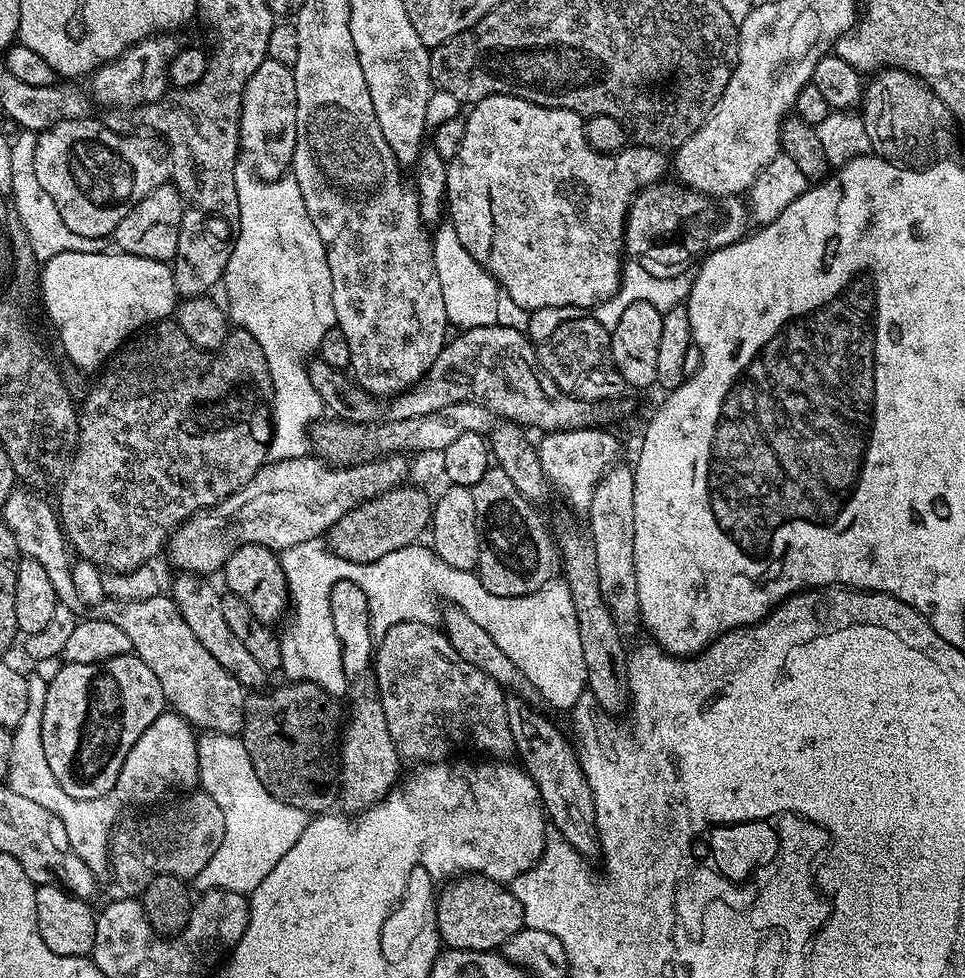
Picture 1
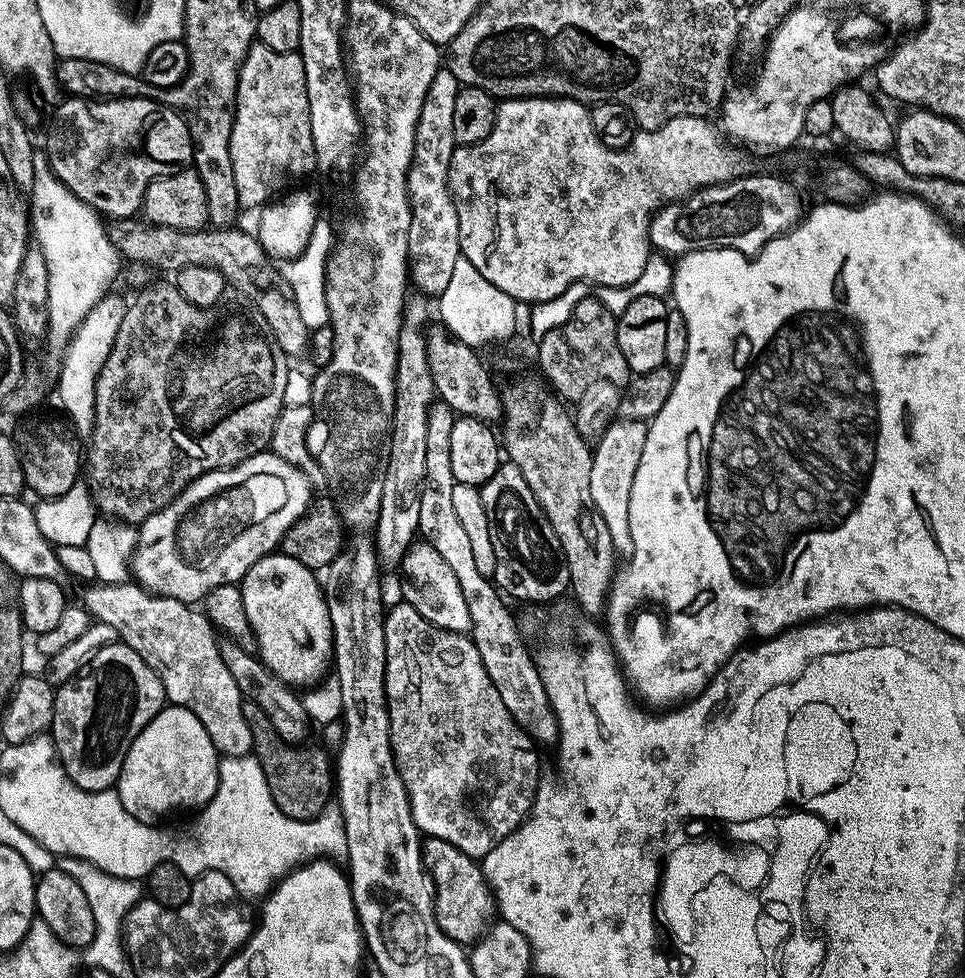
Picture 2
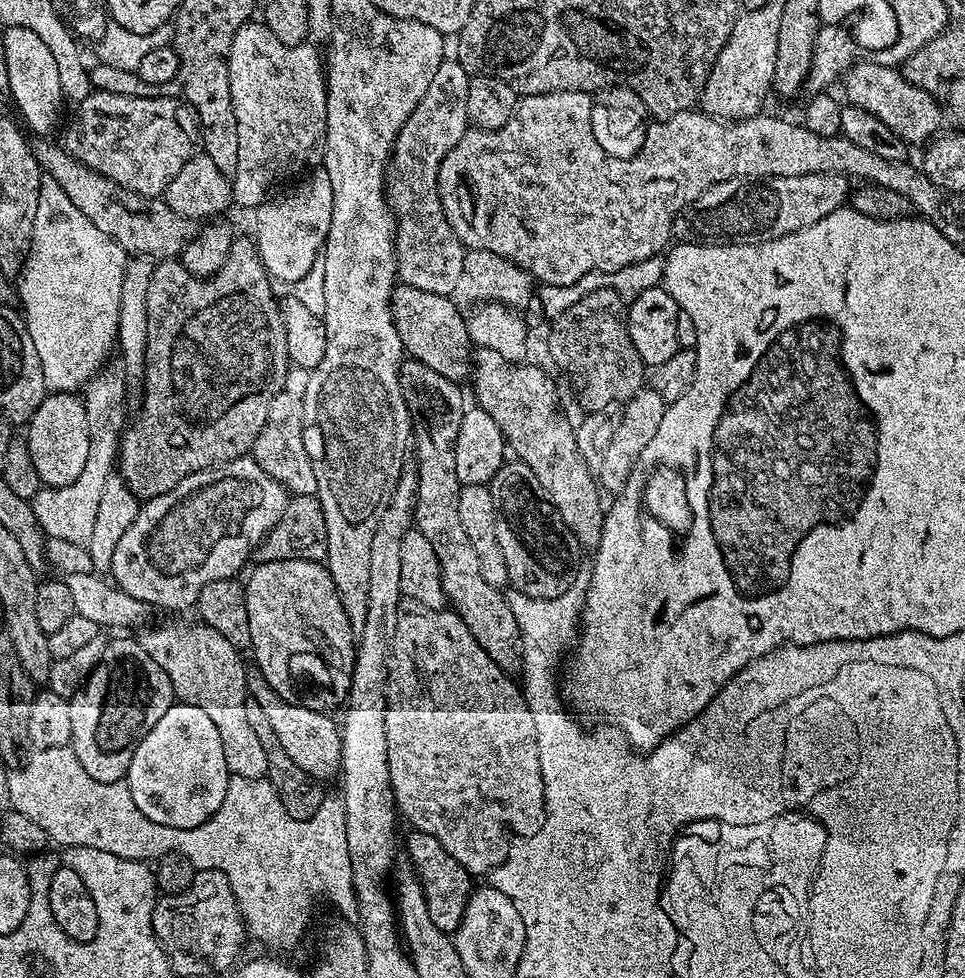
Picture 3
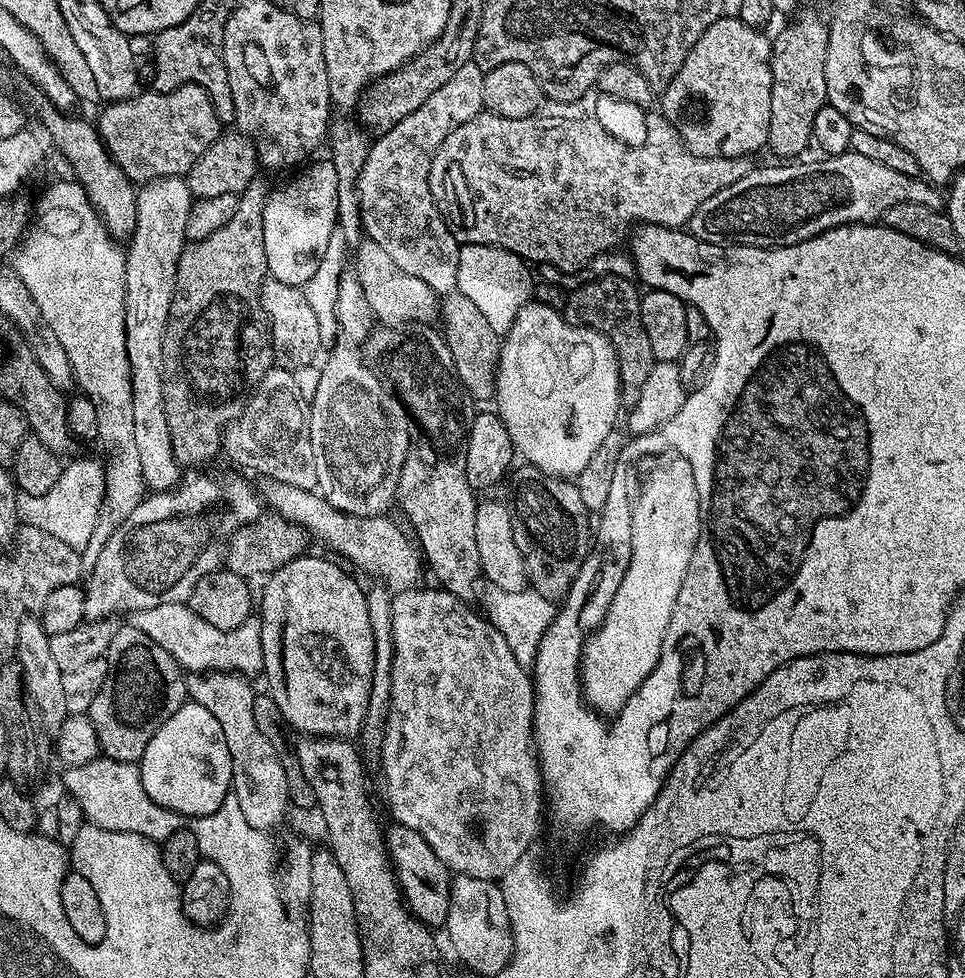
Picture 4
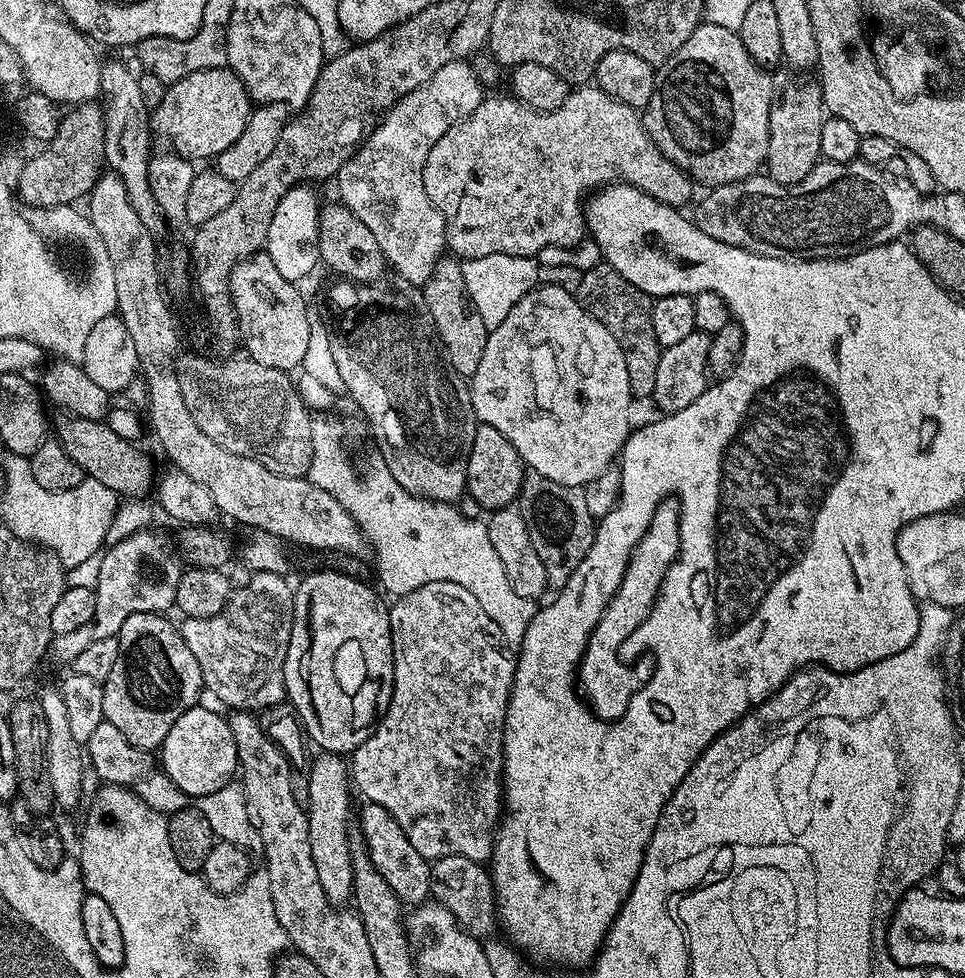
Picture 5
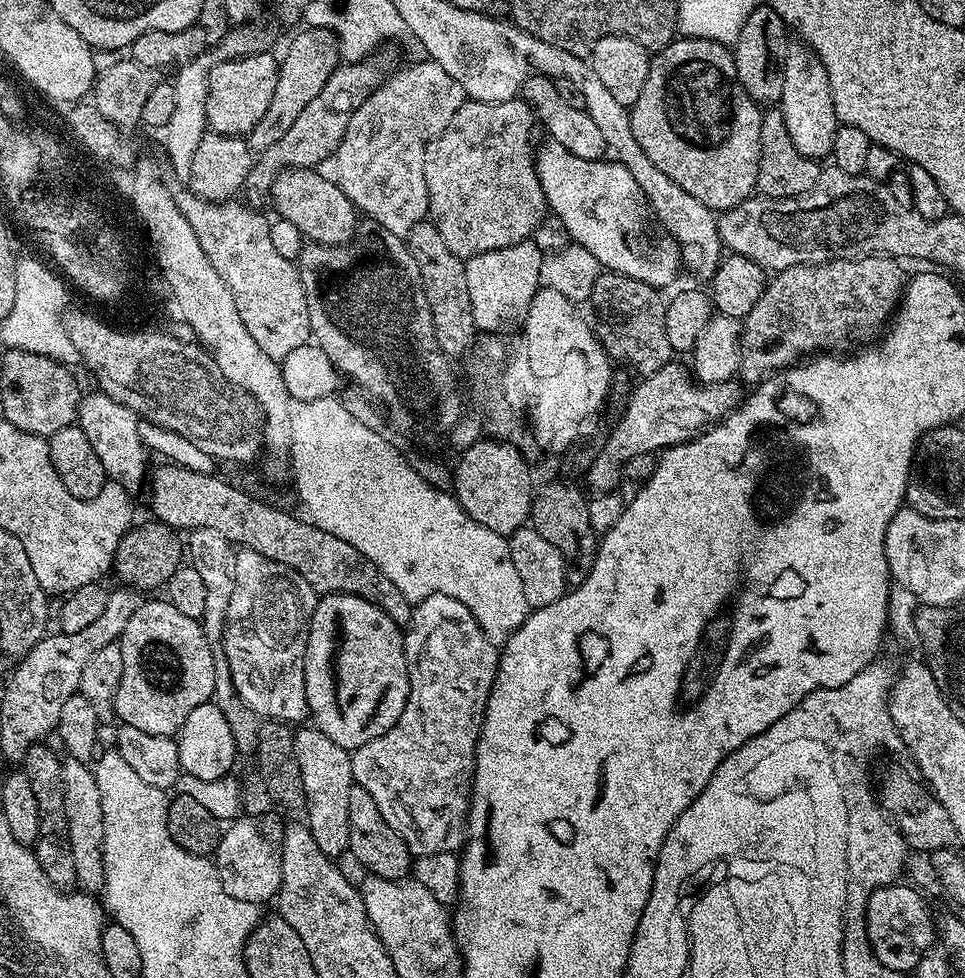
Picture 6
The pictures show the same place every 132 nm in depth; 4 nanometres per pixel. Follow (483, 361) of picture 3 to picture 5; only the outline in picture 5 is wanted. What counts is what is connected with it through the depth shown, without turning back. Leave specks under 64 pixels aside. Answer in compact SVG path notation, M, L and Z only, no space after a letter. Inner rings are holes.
M441 258L432 266L432 273L422 285L430 318L434 318L436 332L448 358L448 364L459 376L471 378L482 358L486 337L482 314L472 304L466 290L466 278L462 278L462 263L456 258Z

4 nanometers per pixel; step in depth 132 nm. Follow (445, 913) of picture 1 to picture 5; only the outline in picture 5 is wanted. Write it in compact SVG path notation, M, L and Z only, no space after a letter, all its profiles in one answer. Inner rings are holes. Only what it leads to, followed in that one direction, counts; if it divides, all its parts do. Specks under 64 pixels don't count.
M367 802L361 803L361 805L358 830L366 842L370 862L374 862L374 870L378 870L378 874L382 874L382 878L386 878L390 890L394 890L401 905L415 906L425 903L432 894L433 865L422 854L418 854L418 850L414 850L414 846L410 846L410 838L406 838L402 826L398 826L398 822L394 822L394 818L390 814L390 810L386 810L386 806Z

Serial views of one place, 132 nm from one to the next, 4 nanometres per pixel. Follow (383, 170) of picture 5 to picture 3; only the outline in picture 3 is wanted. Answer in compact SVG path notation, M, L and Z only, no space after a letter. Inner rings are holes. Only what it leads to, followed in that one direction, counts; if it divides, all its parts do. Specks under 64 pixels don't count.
M446 58L440 63L438 71L434 73L434 79L430 82L430 87L426 89L426 94L422 94L422 102L418 102L418 106L414 106L410 118L406 118L402 130L398 130L398 138L392 147L392 156L388 160L388 171L384 178L384 190L388 197L392 214L396 218L396 275L399 283L409 284L418 290L430 290L430 294L442 294L443 296L452 296L459 284L461 287L464 280L464 254L466 249L454 234L450 222L446 222L446 214L442 210L442 202L440 201L440 192L436 188L438 186L438 170L442 166L446 154L450 154L450 150L454 150L454 146L458 146L458 142L464 137L465 132L469 131L470 125L468 123L468 115L466 114L466 93L470 90L468 85L469 79L468 72L455 58Z

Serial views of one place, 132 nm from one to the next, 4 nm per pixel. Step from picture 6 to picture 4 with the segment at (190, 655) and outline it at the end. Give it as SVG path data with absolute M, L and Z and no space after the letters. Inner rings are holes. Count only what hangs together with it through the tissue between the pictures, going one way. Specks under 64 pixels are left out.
M131 626L117 627L106 659L108 673L104 685L86 714L98 734L101 753L118 762L135 764L146 746L150 746L150 738L154 738L158 726L188 700L186 672L158 642Z

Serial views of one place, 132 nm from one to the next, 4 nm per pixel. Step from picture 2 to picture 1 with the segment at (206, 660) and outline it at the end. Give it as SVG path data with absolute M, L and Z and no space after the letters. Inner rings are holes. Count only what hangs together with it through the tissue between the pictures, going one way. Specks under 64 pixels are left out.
M24 486L17 487L16 491L10 494L10 498L6 498L2 519L6 522L6 526L10 526L15 540L18 541L21 557L29 556L34 558L34 562L40 563L50 577L50 583L54 586L54 594L61 601L68 602L73 599L74 593L72 590L72 564L70 559L68 560L69 553L62 543L65 539L64 529L60 526L57 509L53 505L51 508L40 496L43 495L39 491L29 490ZM161 594L145 600L133 598L123 604L120 600L105 599L99 605L101 620L114 622L126 630L132 652L154 670L158 682L162 682L162 694L167 707L184 717L193 729L204 732L221 732L227 736L240 736L244 731L244 702L246 690L202 647L194 638L190 626L178 614L178 606L171 595Z

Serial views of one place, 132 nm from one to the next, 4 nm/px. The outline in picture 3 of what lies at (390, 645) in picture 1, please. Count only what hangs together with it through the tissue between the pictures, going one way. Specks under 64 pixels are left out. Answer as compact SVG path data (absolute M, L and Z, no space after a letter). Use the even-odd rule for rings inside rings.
M401 599L398 610L398 630L394 630L392 655L388 665L388 709L386 710L386 742L388 743L388 765L390 766L390 782L392 798L396 801L399 815L412 823L417 832L434 834L442 846L450 853L450 858L458 858L458 862L473 877L491 873L508 856L508 848L514 838L533 836L544 821L544 783L542 782L542 766L538 762L538 734L534 730L534 714L530 714L530 706L524 698L521 685L512 681L513 677L478 646L474 634L466 630L466 622L456 612L447 607L431 608L422 606L417 600Z

